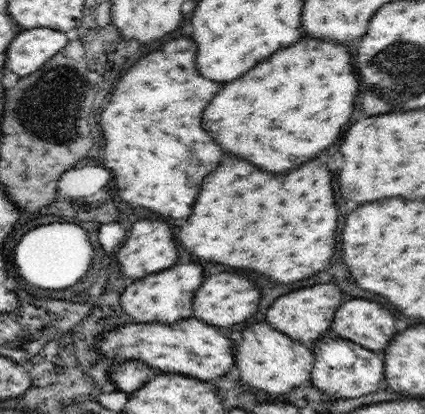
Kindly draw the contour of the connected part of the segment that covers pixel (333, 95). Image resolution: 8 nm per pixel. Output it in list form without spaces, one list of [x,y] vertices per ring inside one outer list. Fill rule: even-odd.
[[[305,36],[289,48],[271,54],[245,76],[223,86],[203,112],[207,132],[239,158],[267,172],[287,172],[319,156],[349,122],[359,76],[349,50],[339,42]]]

